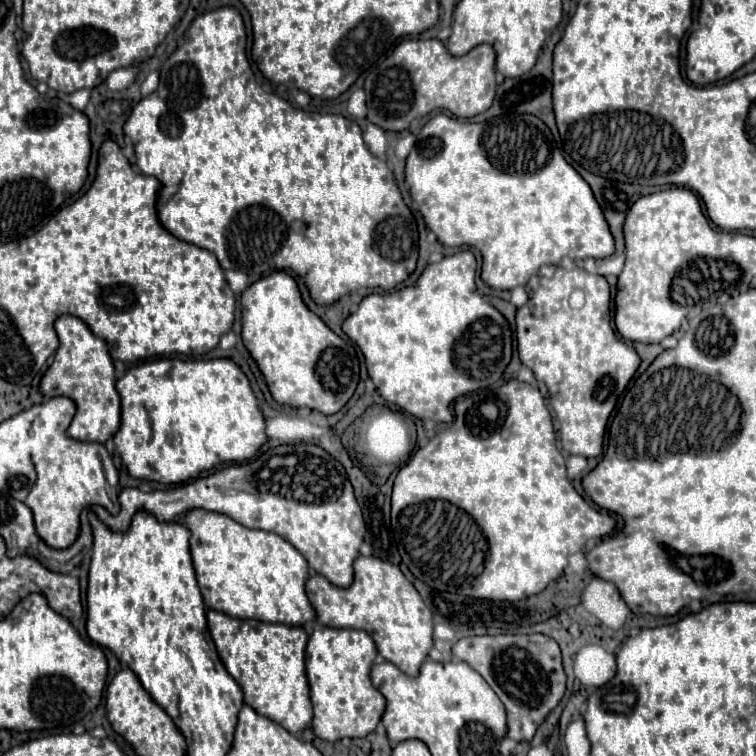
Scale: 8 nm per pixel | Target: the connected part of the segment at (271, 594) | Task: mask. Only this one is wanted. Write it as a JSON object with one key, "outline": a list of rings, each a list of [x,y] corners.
{"outline":[[[185,512],[177,522],[185,524],[191,532],[191,554],[197,572],[197,582],[207,608],[229,614],[233,618],[251,618],[259,622],[279,622],[287,626],[305,626],[315,620],[315,610],[307,598],[305,582],[309,578],[307,560],[281,536],[265,530],[251,530],[235,520],[215,512]]]}

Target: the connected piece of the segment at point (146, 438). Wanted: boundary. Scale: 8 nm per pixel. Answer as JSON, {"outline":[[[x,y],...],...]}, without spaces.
{"outline":[[[159,358],[153,362],[145,362],[145,364],[137,364],[131,366],[127,370],[127,374],[117,380],[117,392],[121,396],[121,428],[119,432],[113,436],[115,440],[115,454],[121,456],[123,464],[127,466],[129,474],[133,478],[145,478],[145,480],[153,480],[153,482],[161,482],[161,484],[185,484],[193,478],[197,478],[201,472],[207,472],[215,466],[225,466],[225,464],[241,464],[251,460],[259,448],[269,440],[265,434],[265,416],[259,408],[259,402],[255,398],[255,392],[249,384],[249,378],[243,374],[243,370],[229,358],[215,358],[215,360],[179,360],[179,358]]]}

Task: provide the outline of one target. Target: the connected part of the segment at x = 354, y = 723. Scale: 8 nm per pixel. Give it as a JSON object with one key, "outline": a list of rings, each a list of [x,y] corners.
{"outline":[[[315,626],[307,644],[307,678],[313,702],[313,732],[329,742],[349,738],[363,738],[375,730],[383,712],[385,696],[373,688],[369,672],[377,658],[373,638],[363,630]]]}

